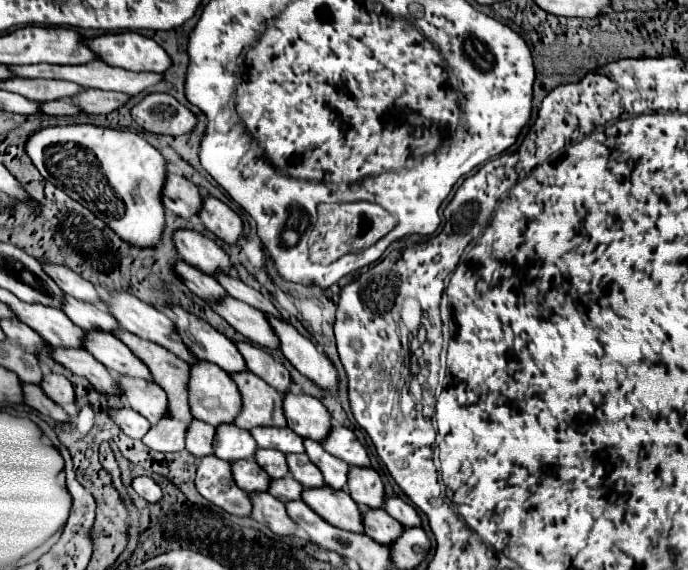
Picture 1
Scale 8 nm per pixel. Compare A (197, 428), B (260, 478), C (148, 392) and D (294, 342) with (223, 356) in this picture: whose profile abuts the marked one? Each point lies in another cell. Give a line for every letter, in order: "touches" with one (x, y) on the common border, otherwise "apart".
A: apart
B: apart
C: apart
D: apart

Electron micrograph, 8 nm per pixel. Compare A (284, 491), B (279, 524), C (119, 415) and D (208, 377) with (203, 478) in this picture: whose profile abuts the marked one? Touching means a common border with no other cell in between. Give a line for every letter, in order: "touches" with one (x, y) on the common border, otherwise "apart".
A: apart
B: touches (250, 505)
C: apart
D: apart

